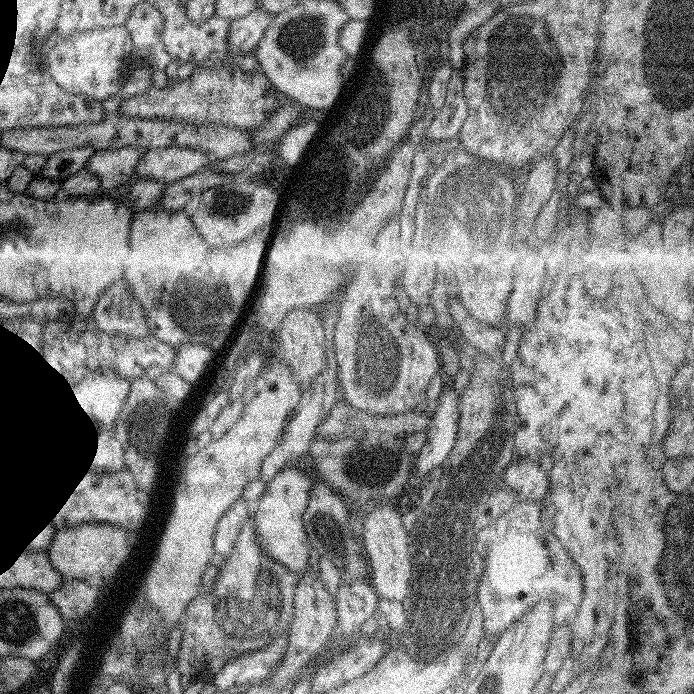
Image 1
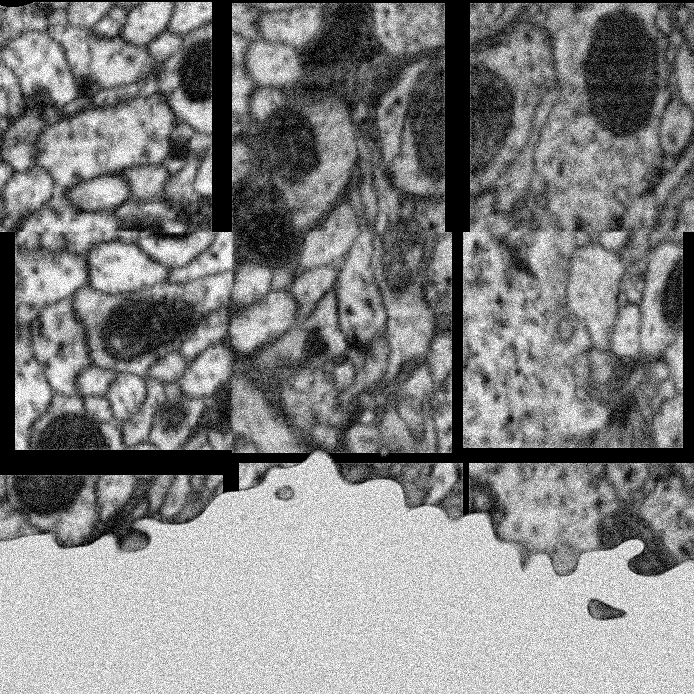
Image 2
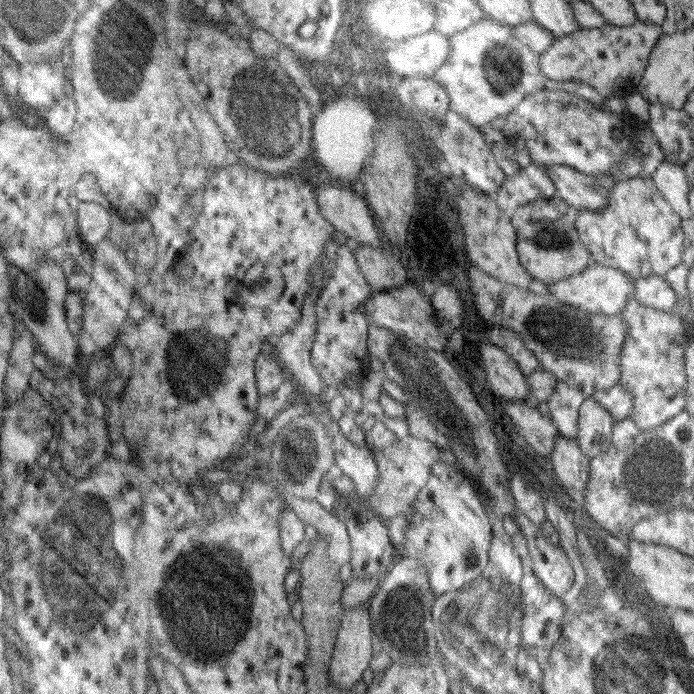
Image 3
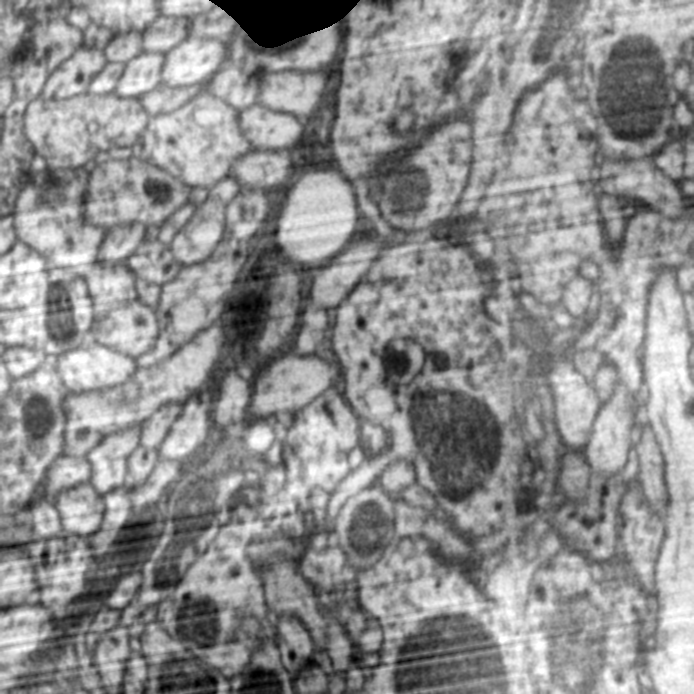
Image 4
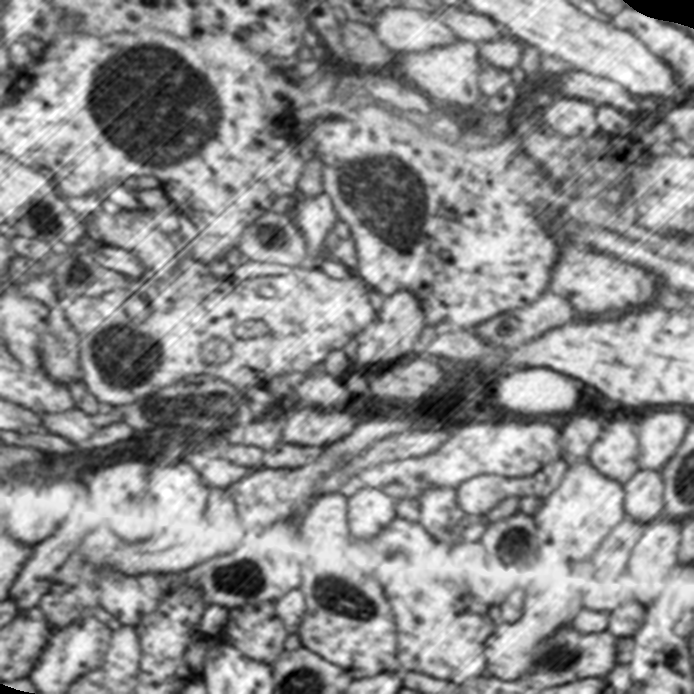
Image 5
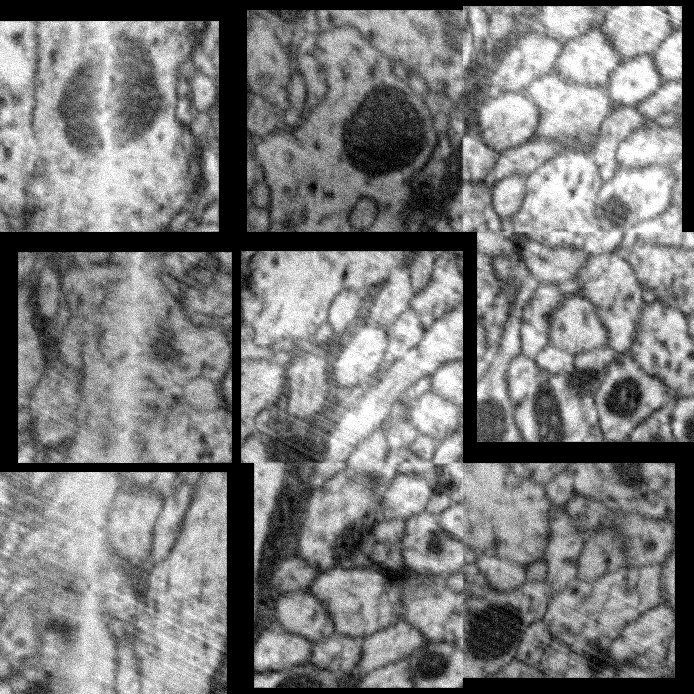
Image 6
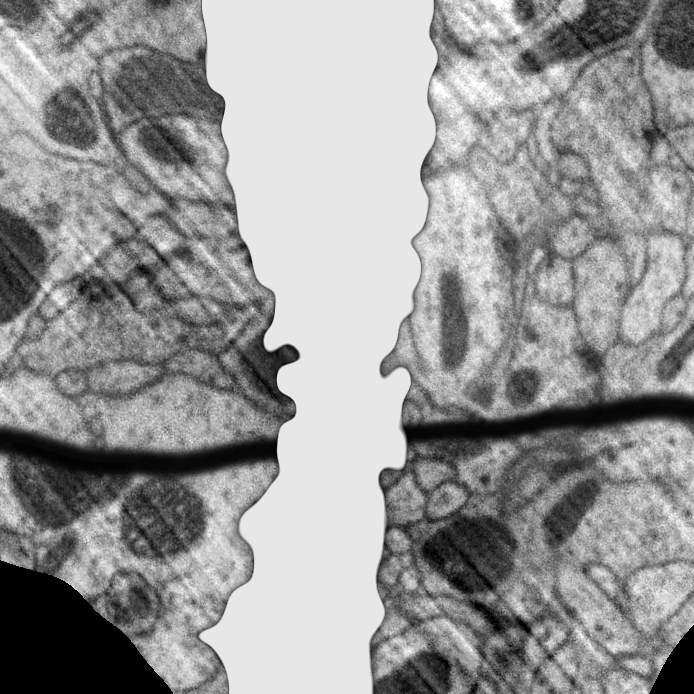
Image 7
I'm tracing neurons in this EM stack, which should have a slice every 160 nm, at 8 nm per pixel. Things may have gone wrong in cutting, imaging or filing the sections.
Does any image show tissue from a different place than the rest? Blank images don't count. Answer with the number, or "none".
7

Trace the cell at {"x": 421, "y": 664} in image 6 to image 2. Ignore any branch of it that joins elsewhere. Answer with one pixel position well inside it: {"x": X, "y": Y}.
{"x": 147, "y": 20}

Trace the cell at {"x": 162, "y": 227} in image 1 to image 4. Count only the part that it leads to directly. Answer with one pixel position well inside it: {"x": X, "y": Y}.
{"x": 90, "y": 367}

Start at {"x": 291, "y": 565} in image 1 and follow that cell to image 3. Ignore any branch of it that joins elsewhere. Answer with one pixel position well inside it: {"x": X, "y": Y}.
{"x": 449, "y": 534}

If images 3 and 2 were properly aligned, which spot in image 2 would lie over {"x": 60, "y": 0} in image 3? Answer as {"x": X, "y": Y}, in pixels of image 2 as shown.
{"x": 683, "y": 30}

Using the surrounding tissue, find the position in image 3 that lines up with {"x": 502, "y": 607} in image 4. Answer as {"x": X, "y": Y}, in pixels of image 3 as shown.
{"x": 158, "y": 529}

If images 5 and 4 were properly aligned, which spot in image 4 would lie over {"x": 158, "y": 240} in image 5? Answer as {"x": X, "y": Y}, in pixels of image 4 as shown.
{"x": 325, "y": 631}

